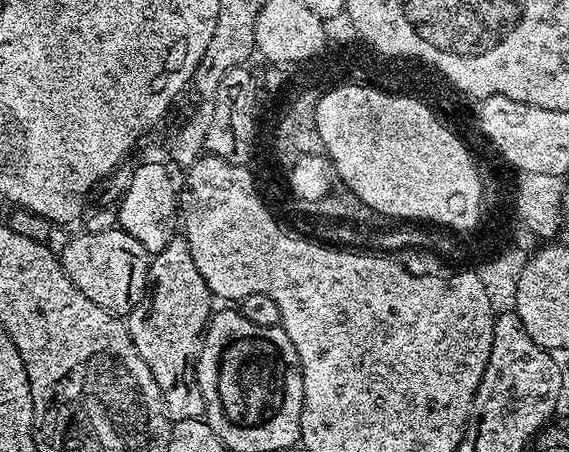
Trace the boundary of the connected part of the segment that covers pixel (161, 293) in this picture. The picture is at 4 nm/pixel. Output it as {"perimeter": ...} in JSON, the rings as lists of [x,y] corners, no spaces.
{"perimeter":[[[185,237],[173,238],[163,251],[150,258],[146,285],[146,295],[128,316],[132,344],[136,344],[136,352],[148,364],[160,388],[167,419],[176,423],[202,418],[206,405],[198,383],[198,354],[212,317],[212,295],[204,276],[200,276],[200,268],[196,268],[196,260],[192,260]]]}

